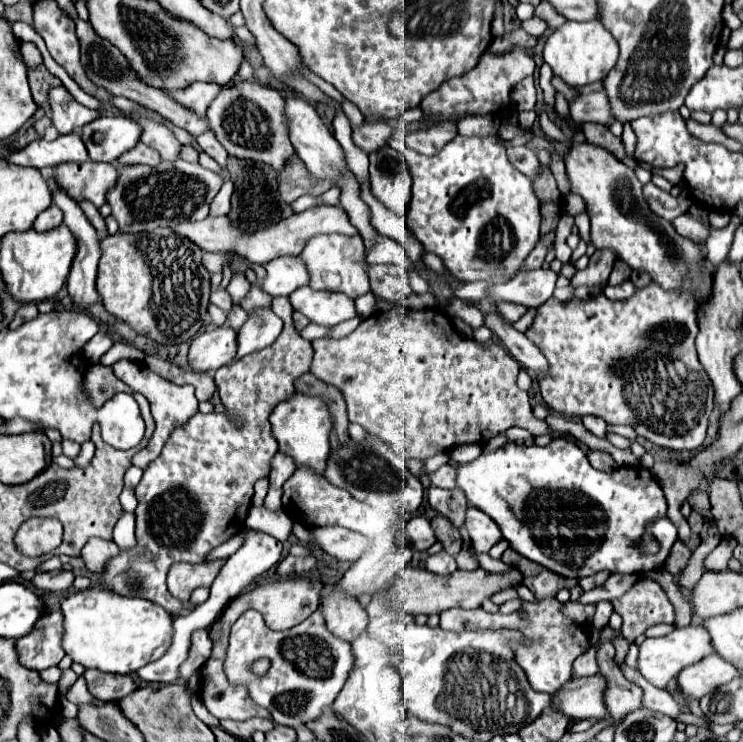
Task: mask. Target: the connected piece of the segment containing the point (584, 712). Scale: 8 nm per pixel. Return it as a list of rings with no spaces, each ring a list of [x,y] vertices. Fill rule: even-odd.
[[[603,675],[579,677],[565,683],[553,695],[553,709],[571,717],[571,719],[605,719],[607,705],[605,705],[605,689],[607,679]]]

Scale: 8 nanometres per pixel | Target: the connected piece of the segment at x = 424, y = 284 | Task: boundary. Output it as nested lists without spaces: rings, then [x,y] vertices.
[[[407,271],[407,275],[409,275],[411,289],[414,293],[424,294],[432,291],[428,282],[420,277],[416,271]]]

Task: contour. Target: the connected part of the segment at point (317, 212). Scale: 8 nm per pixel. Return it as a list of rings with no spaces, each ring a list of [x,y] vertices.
[[[317,205],[313,209],[307,209],[303,213],[293,213],[291,217],[265,227],[261,231],[255,233],[243,233],[239,227],[235,227],[231,223],[229,217],[207,217],[203,221],[183,221],[175,227],[175,231],[179,231],[179,235],[191,239],[193,243],[197,243],[203,251],[233,251],[245,259],[249,259],[251,263],[259,263],[265,265],[271,259],[283,257],[283,255],[299,255],[307,243],[307,239],[311,239],[313,235],[321,235],[321,233],[339,233],[339,235],[357,235],[357,229],[349,223],[347,213],[343,211],[343,207],[329,207],[329,205]]]

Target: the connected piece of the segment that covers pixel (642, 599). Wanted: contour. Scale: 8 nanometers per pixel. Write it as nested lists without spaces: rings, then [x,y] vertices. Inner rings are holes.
[[[637,579],[621,599],[613,599],[611,603],[623,617],[621,633],[629,643],[643,635],[647,627],[657,623],[675,623],[675,609],[655,579]]]

